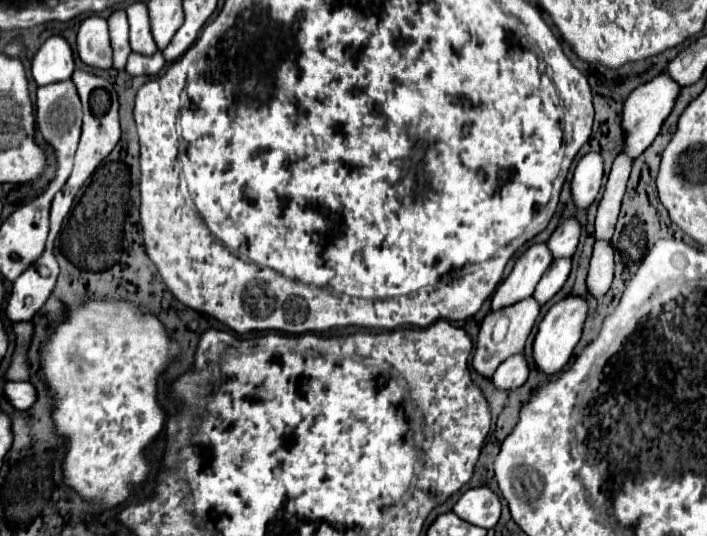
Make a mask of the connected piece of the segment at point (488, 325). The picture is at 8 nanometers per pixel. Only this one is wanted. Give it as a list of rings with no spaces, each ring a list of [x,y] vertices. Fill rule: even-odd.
[[[534,298],[522,300],[522,302],[514,304],[514,306],[508,306],[508,308],[498,310],[498,312],[490,312],[490,314],[484,318],[482,326],[480,326],[480,334],[478,334],[478,342],[476,342],[476,350],[474,350],[474,358],[472,358],[472,368],[474,368],[478,374],[482,374],[484,378],[492,378],[492,374],[496,372],[496,368],[498,368],[506,358],[510,358],[510,356],[522,352],[522,348],[524,348],[524,344],[526,344],[526,338],[528,338],[528,334],[530,334],[530,330],[532,330],[536,318],[538,318],[538,314],[540,314],[540,306],[538,306],[538,302],[536,302]],[[502,316],[508,320],[508,324],[506,324],[506,328],[504,328],[504,336],[498,336],[498,338],[496,338],[496,336],[494,336],[494,334],[496,334],[496,322],[498,322]]]

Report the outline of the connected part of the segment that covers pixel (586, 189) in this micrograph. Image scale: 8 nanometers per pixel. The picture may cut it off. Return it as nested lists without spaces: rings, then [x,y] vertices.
[[[590,152],[580,158],[574,178],[570,182],[572,188],[572,200],[578,210],[586,210],[594,200],[602,184],[602,156],[598,152]]]

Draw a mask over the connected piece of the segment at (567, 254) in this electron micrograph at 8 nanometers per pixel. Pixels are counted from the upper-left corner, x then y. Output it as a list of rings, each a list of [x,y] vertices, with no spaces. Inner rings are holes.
[[[570,218],[570,220],[560,222],[560,226],[550,236],[546,246],[554,260],[572,258],[572,254],[576,252],[576,246],[578,246],[578,238],[580,238],[580,222]]]

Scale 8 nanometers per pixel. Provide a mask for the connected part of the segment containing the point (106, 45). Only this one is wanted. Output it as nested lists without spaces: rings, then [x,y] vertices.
[[[90,16],[82,22],[76,38],[76,50],[86,66],[108,70],[112,68],[110,36],[106,30],[106,20],[100,16]]]

